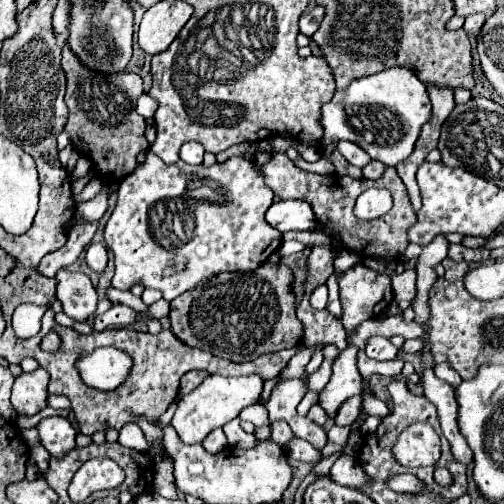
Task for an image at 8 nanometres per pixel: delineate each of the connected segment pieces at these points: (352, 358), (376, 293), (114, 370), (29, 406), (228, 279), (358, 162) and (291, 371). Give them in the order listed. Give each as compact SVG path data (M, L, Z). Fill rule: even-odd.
M348 346L338 354L332 364L332 378L326 388L320 392L320 406L328 412L330 418L336 416L336 410L344 400L362 392L362 376L356 368L356 346Z
M362 264L344 272L338 280L342 302L342 326L346 334L352 334L360 322L380 316L394 300L392 282L388 276L376 274Z
M96 348L92 354L80 358L76 366L88 386L96 390L114 390L126 380L132 360L118 348Z
M44 368L16 378L12 388L12 406L20 416L34 416L46 408L48 378L50 376Z
M262 264L254 272L244 272L244 274L236 272L216 274L170 302L168 316L172 322L172 332L184 344L200 348L204 352L210 350L212 354L228 358L232 362L250 362L252 358L258 358L262 354L298 346L302 338L302 324L296 318L294 294L290 290L290 284L292 284L292 272L282 264Z
M338 142L338 150L340 150L340 154L350 162L350 164L354 164L354 166L358 166L358 168L364 168L368 162L370 162L370 158L368 158L368 154L360 148L360 146L356 146L354 142Z
M304 348L304 350L298 352L296 356L292 356L292 360L288 360L286 368L280 370L280 374L276 376L276 382L278 382L280 378L302 378L304 372L306 372L306 366L308 366L308 362L310 362L310 354L312 354L310 348Z

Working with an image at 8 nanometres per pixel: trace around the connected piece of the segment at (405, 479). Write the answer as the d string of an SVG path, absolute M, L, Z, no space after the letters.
M396 474L392 478L386 480L386 486L396 490L396 492L422 492L426 490L424 482L420 482L420 478L416 478L414 474Z

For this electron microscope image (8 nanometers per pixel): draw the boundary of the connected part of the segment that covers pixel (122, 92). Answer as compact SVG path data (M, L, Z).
M64 42L62 48L62 68L66 72L64 102L68 106L68 122L64 130L70 134L72 144L80 148L80 152L86 152L94 174L104 176L112 186L118 186L134 172L136 156L150 146L144 138L146 122L136 114L136 100L144 92L142 78L134 72L96 74L96 70L88 70L88 66L72 54L68 42Z

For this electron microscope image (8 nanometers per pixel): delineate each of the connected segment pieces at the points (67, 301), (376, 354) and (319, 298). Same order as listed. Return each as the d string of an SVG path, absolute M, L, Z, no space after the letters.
M68 268L56 274L56 298L62 302L64 312L78 322L84 322L98 304L98 294L90 278L82 272L70 272Z
M374 336L368 340L366 344L366 354L374 360L394 360L398 350L392 346L390 340L386 338L380 338L380 336Z
M322 284L322 286L318 286L318 288L312 292L310 302L312 302L312 306L314 306L314 308L322 310L322 308L326 306L326 300L328 300L328 286L326 286L326 284Z

